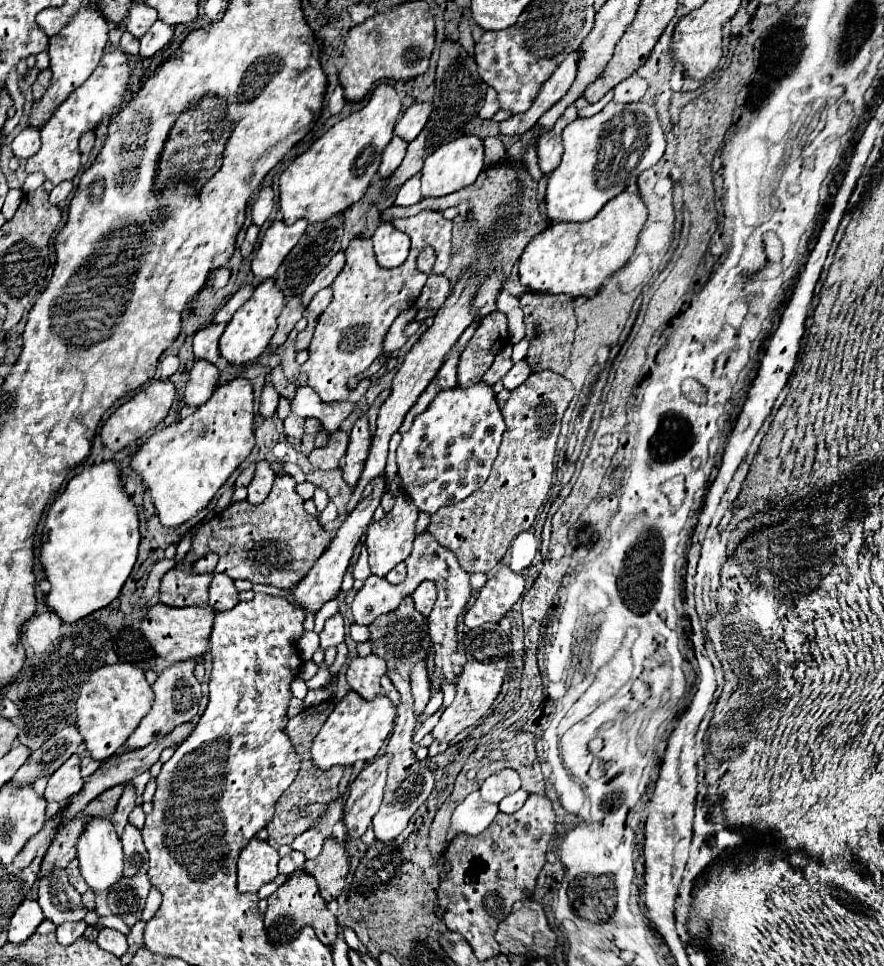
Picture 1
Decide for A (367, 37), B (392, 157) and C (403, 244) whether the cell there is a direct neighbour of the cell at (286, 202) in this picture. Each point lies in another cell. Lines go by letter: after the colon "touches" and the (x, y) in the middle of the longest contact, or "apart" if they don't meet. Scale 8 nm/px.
A: touches (377, 83)
B: touches (382, 152)
C: apart

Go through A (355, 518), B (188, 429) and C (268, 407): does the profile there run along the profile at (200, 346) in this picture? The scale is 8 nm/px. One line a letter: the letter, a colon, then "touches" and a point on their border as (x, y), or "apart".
A: apart
B: apart
C: apart

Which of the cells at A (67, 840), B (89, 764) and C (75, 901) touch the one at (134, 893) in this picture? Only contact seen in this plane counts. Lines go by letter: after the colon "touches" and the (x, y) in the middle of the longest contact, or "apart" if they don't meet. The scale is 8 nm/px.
A: apart
B: apart
C: apart

